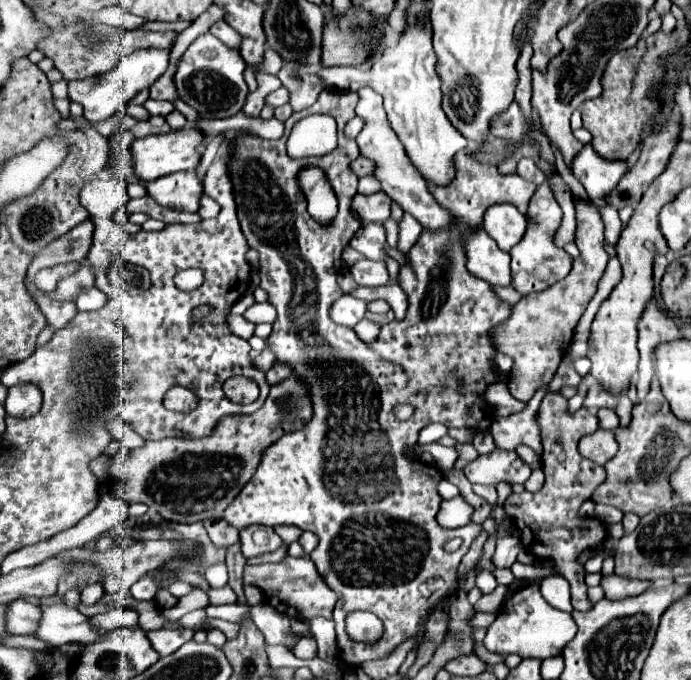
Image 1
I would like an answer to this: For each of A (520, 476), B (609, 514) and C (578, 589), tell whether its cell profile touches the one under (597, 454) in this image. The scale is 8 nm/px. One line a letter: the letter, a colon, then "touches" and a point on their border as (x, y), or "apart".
A: apart
B: apart
C: touches (582, 454)

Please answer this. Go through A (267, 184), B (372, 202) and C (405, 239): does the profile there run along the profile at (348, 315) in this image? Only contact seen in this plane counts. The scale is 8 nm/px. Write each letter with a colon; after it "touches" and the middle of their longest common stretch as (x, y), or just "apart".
A: touches (331, 317)
B: apart
C: apart

